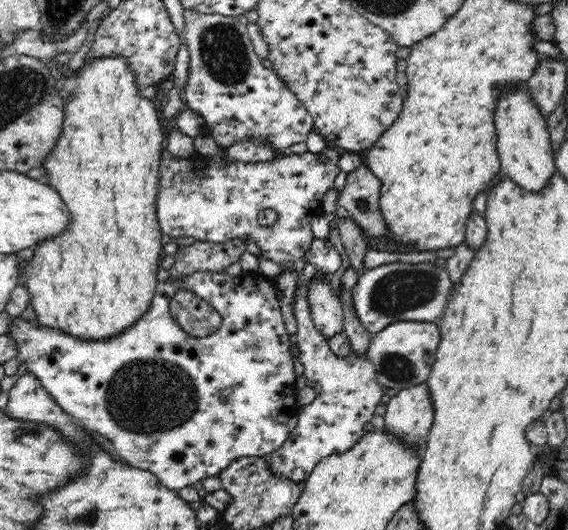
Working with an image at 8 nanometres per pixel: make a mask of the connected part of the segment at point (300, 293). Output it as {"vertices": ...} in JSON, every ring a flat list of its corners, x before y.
{"vertices":[[316,271,307,281,296,285,293,311,297,319,296,347,298,359,303,364,306,385,315,391,317,399,302,406,298,413,297,426,279,449,266,455,266,460,273,471,293,481,303,481,313,468,328,455,342,454,349,451,365,435,365,424,375,415,385,394,385,388,377,381,375,370,368,358,359,358,351,353,346,358,339,358,331,351,327,339,317,331,310,312,309,287,313,281,330,283,331,275]]}

